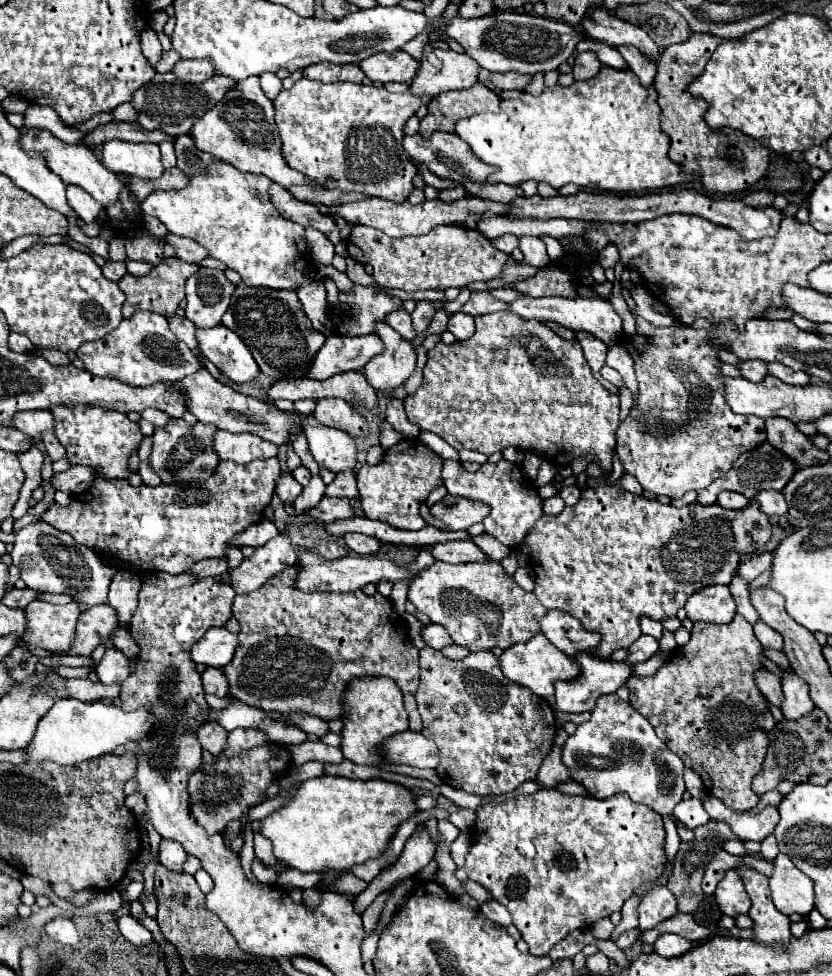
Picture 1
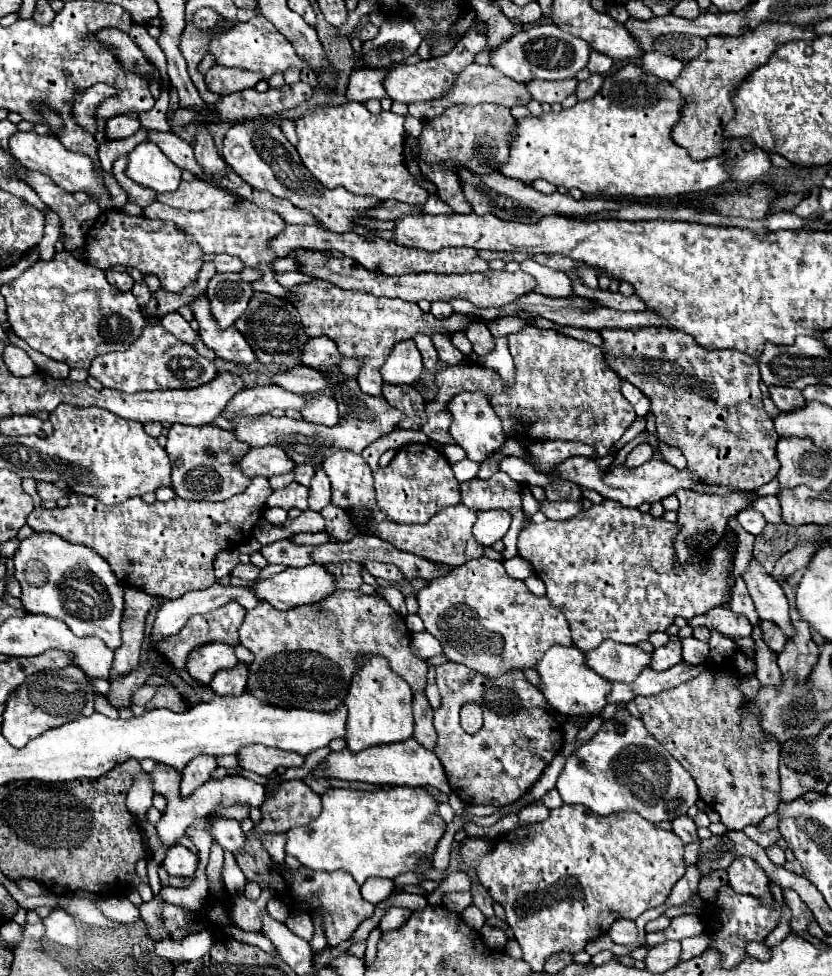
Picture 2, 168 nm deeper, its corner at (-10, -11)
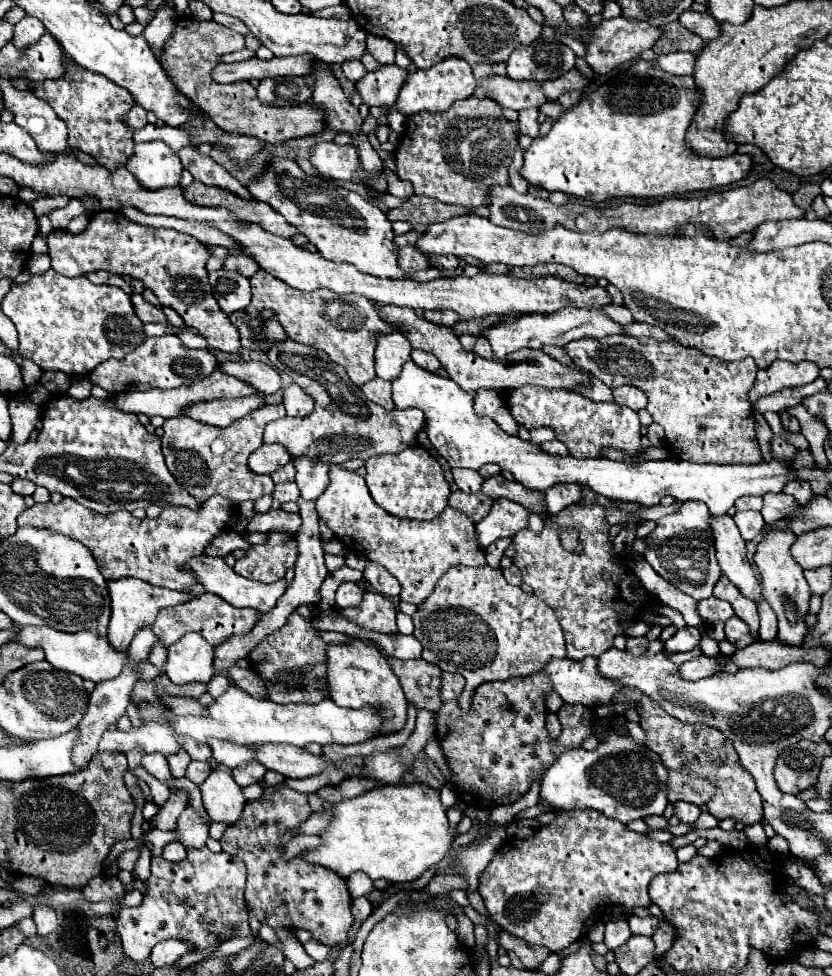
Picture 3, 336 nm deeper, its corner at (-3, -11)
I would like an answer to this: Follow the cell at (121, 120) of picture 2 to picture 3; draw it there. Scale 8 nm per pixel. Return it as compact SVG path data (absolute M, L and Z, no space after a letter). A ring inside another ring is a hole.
M133 106L131 112L125 116L125 124L127 124L131 130L143 128L143 126L147 124L147 112L145 112L141 106Z

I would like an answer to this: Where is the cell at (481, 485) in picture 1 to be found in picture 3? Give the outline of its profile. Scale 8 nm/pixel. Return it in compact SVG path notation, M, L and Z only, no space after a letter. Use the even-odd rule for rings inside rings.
M453 490L449 494L447 504L457 508L457 510L463 510L467 516L487 516L493 500L489 500L483 492L467 494L467 492L461 492L461 490Z

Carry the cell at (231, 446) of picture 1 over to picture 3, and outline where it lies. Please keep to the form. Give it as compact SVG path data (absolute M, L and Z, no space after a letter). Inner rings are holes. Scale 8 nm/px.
M263 444L259 450L255 450L249 458L249 468L257 474L273 474L269 470L277 470L291 462L289 450L281 444Z

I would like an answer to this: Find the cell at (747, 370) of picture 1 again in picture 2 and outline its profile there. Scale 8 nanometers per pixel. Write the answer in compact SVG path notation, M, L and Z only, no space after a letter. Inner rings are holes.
M770 386L768 392L770 392L770 398L774 400L774 404L778 406L778 410L782 410L782 412L804 406L804 398L802 398L800 390L784 388L784 386Z

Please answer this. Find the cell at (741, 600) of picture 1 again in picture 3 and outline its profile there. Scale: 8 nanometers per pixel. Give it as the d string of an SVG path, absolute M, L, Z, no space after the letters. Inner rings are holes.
M707 598L697 604L697 614L701 616L701 620L705 624L713 624L713 622L727 622L735 612L729 606L729 602L725 602L725 600Z

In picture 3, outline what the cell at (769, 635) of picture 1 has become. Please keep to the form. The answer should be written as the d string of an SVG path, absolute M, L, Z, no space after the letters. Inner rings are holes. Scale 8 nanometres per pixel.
M761 600L761 602L757 602L757 610L759 610L759 618L761 618L759 638L763 642L775 640L775 636L777 636L777 616L773 614L773 608L765 600Z

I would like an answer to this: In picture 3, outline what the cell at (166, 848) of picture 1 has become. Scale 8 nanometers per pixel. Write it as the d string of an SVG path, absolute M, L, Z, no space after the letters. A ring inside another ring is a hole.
M169 842L163 848L163 858L169 862L181 862L185 858L185 846L181 842Z

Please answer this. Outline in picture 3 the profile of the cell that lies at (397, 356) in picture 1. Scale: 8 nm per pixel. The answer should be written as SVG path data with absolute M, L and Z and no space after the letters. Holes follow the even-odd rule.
M401 332L377 336L375 342L375 374L383 380L395 380L403 362L411 356L411 346Z

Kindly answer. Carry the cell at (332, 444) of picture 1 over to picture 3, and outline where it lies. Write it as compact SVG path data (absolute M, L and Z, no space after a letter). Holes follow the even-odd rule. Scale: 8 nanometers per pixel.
M333 464L329 476L331 484L317 498L319 518L351 552L357 552L367 560L387 568L403 584L401 600L419 606L451 566L477 568L485 564L485 550L477 544L475 524L465 512L447 506L439 514L439 518L433 518L429 522L409 522L405 518L393 518L373 502L363 476L359 476L357 472L349 472L339 464Z

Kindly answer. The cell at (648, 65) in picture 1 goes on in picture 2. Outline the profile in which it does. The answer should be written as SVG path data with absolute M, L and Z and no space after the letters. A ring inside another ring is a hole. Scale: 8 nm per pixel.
M646 52L640 58L640 66L646 74L654 74L660 80L666 82L674 82L676 76L680 74L680 70L684 68L684 64L672 56L660 54L660 52Z

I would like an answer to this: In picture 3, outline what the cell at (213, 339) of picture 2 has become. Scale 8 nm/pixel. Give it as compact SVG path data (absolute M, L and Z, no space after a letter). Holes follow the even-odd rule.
M99 210L91 216L89 226L81 234L71 234L69 230L53 230L47 236L51 268L63 276L85 276L95 270L107 270L119 276L137 278L149 288L161 302L161 306L173 308L189 328L201 332L209 342L209 348L223 352L237 352L239 332L231 324L227 314L221 314L213 290L209 286L209 276L205 264L209 260L209 250L195 238L169 230L169 228L149 228L129 222L121 212Z

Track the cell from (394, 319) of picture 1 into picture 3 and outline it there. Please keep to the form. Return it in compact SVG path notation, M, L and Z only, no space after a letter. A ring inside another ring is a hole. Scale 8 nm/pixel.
M413 350L413 352L411 352L411 358L413 358L413 362L415 362L417 366L421 366L421 368L425 368L425 370L429 370L429 372L437 372L437 370L443 368L441 362L439 362L433 354L423 352L423 350Z

